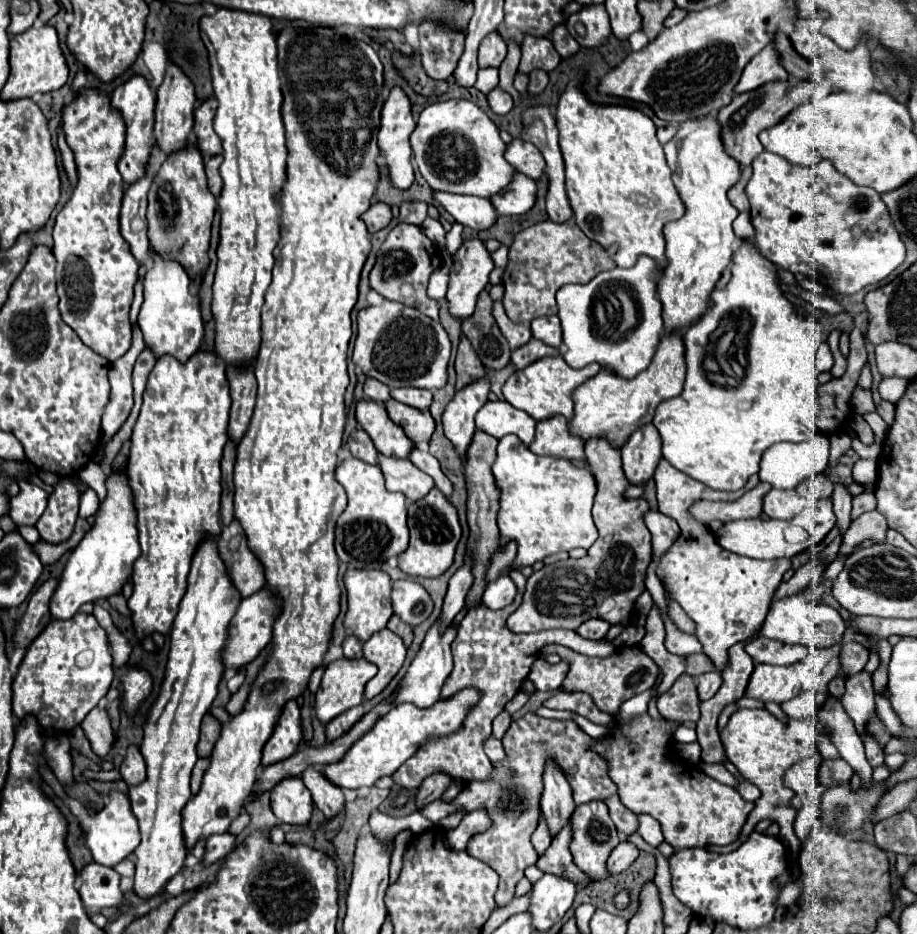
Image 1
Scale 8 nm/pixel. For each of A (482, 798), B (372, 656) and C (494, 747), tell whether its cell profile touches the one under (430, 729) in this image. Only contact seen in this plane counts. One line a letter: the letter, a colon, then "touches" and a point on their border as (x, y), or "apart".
A: apart
B: apart
C: apart

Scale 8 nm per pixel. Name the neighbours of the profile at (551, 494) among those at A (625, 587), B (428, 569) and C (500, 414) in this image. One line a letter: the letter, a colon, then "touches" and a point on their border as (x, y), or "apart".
A: touches (592, 507)
B: apart
C: touches (516, 436)

